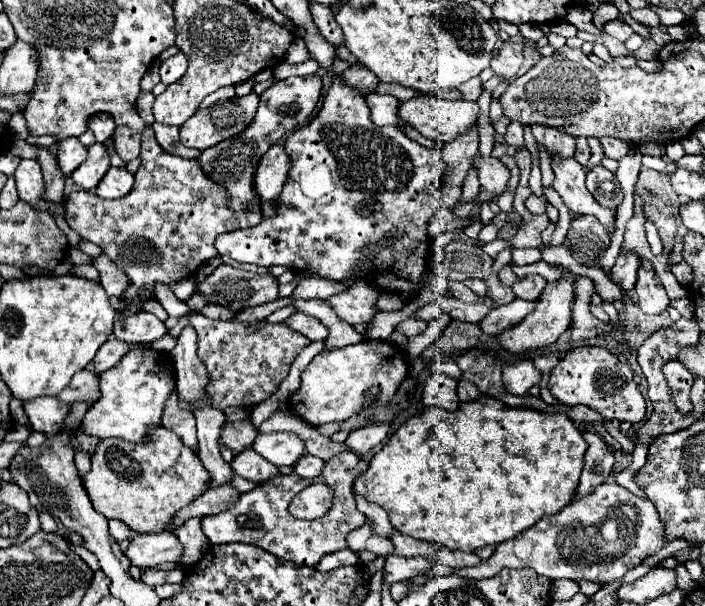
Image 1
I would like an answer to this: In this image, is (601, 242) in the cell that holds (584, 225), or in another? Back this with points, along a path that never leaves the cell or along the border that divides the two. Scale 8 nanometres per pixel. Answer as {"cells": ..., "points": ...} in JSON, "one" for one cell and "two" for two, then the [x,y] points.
{"cells":"one","points":[[593,237]]}

